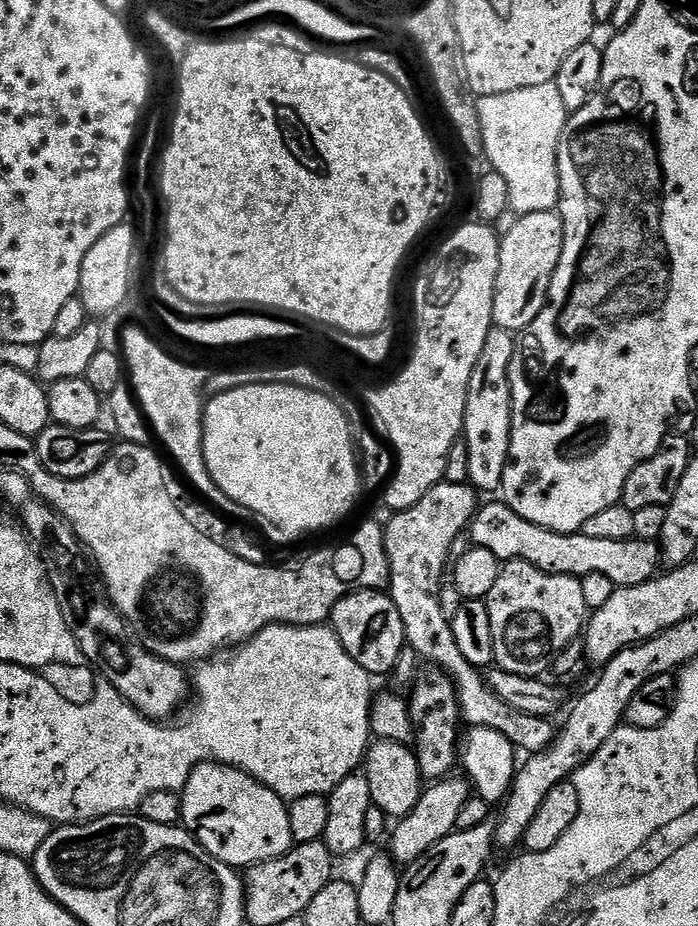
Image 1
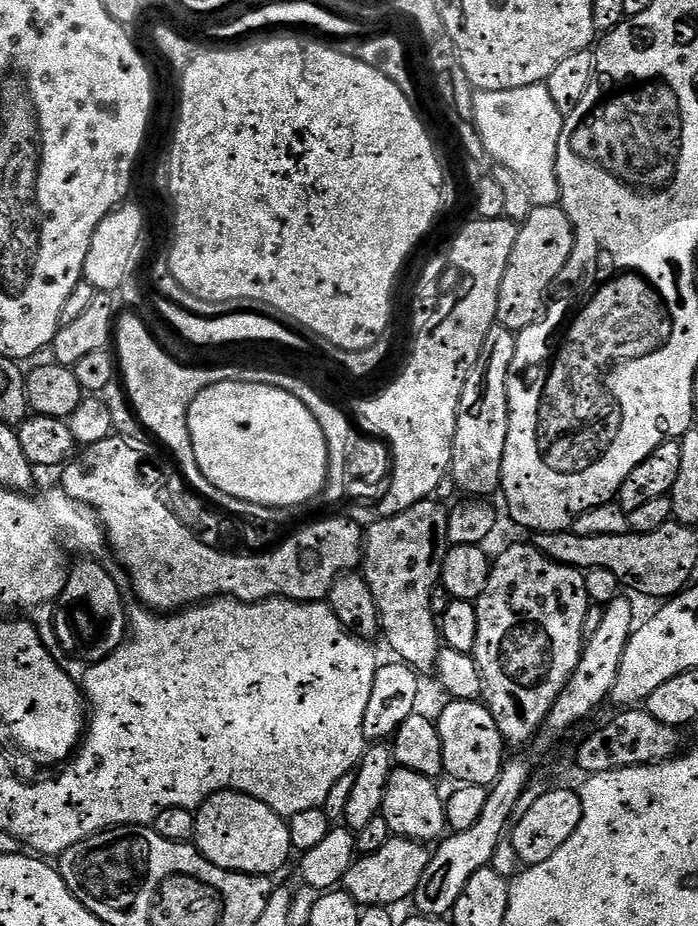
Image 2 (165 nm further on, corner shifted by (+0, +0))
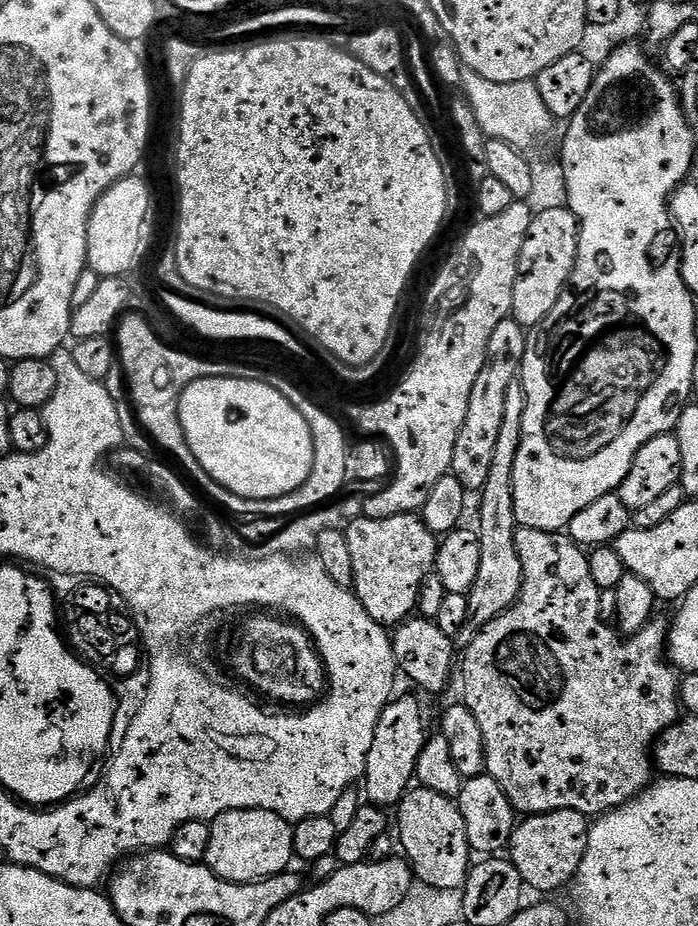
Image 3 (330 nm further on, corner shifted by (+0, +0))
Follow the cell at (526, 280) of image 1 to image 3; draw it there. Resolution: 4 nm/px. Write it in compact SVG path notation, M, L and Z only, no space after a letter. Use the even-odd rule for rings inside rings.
M567 206L544 208L541 212L539 209L533 215L526 242L522 242L512 299L511 319L517 320L525 330L536 328L538 322L554 310L554 302L558 302L568 287L568 279L576 265L579 241L580 223Z

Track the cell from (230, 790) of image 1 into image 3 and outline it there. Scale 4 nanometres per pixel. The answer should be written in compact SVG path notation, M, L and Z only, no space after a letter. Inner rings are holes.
M261 808L230 810L211 821L210 846L206 846L203 863L218 878L235 884L254 884L267 876L289 871L293 863L292 824L278 814Z

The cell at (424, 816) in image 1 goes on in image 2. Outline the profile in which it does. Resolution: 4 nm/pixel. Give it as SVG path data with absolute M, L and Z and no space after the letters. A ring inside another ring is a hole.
M392 836L377 853L361 855L344 875L343 891L348 892L361 906L393 906L415 897L418 882L426 874L430 852L421 841Z

